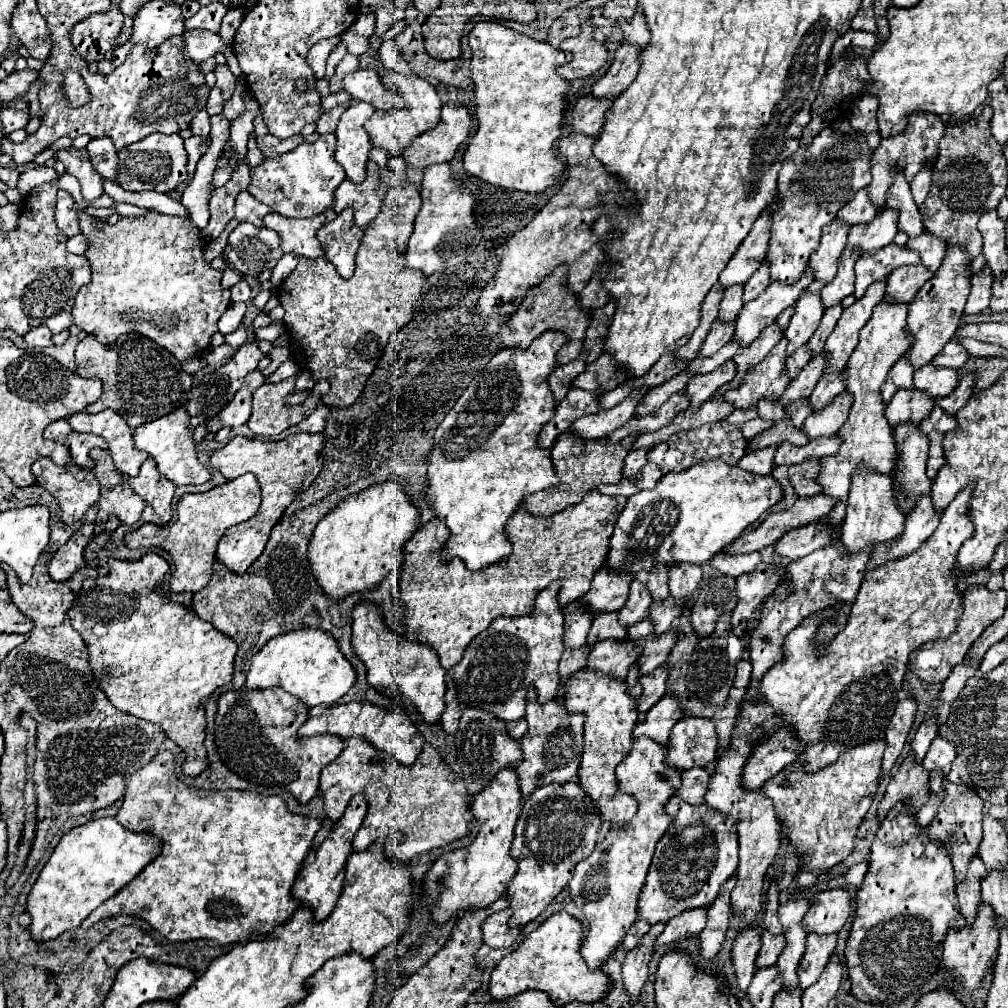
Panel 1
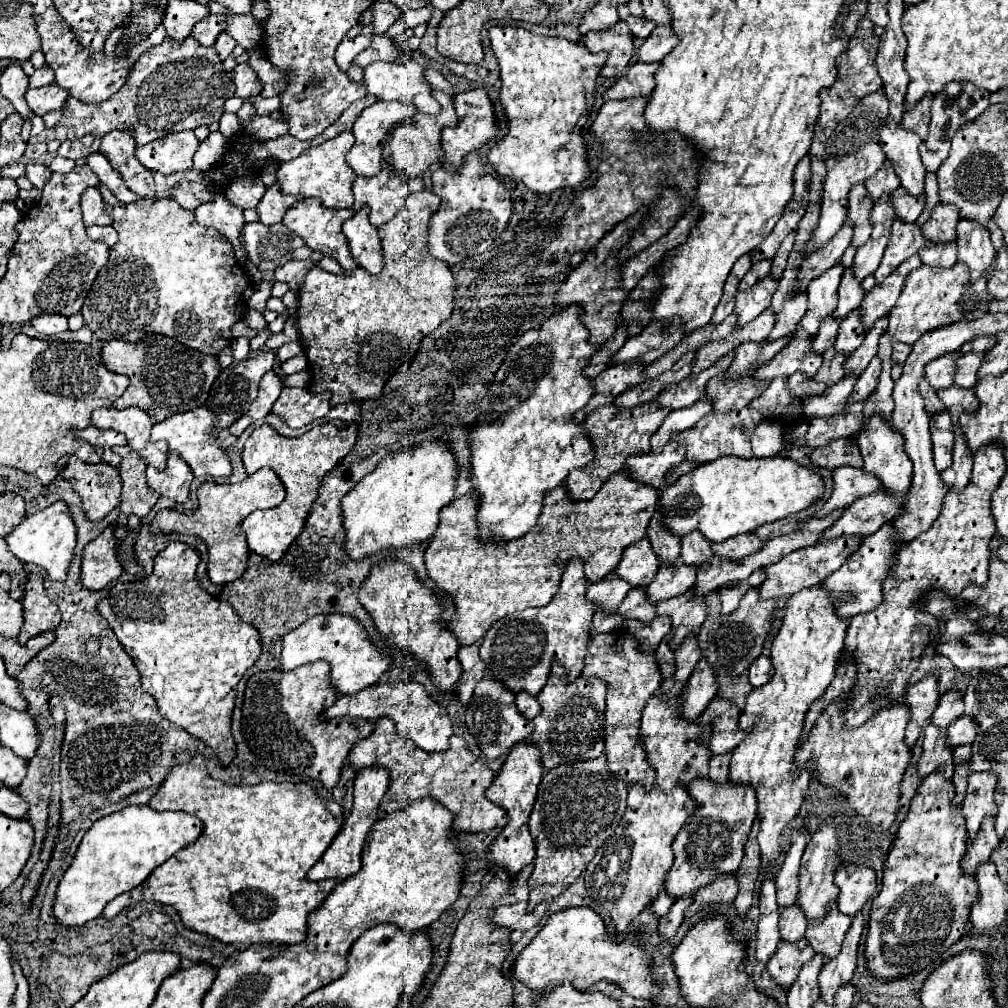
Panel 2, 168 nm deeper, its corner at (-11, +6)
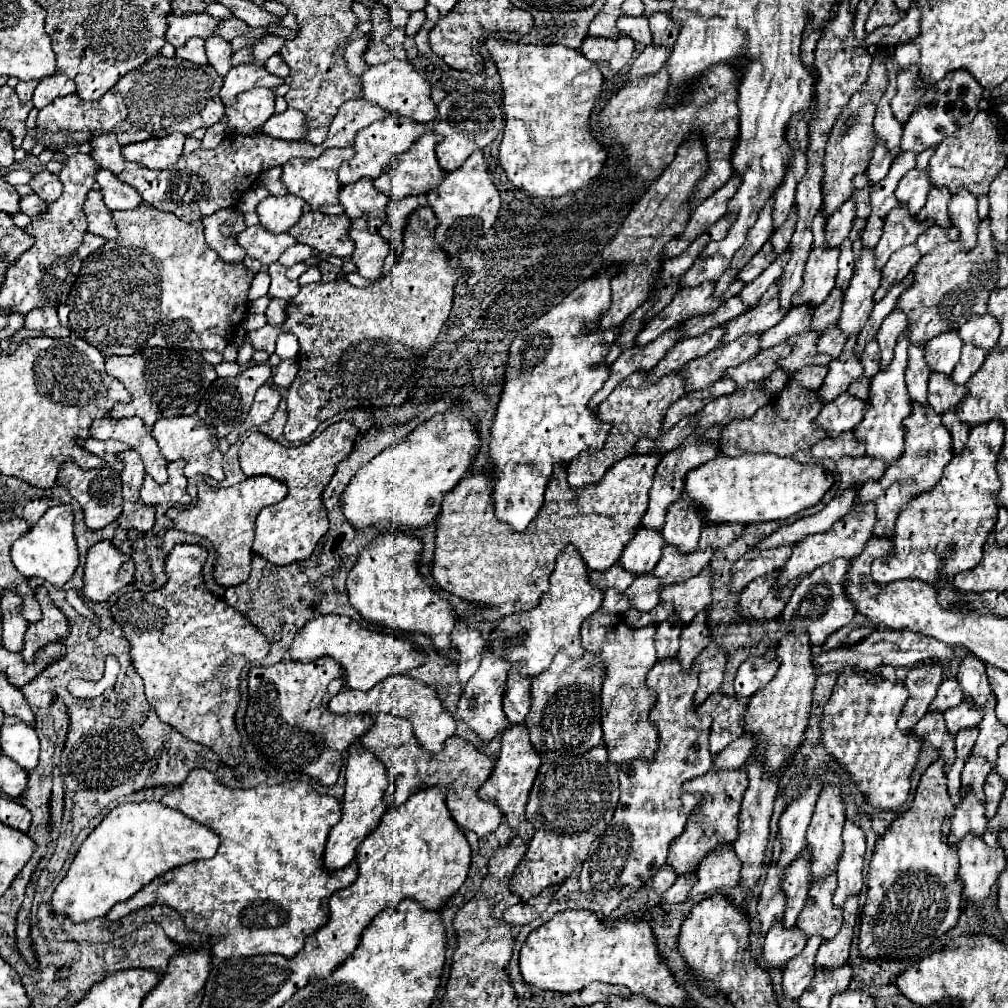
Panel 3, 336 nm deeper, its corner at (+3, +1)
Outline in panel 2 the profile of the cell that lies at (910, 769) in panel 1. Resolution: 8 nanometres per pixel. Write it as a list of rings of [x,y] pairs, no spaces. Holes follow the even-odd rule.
[[[928,724],[924,728],[922,756],[918,760],[918,778],[926,778],[928,774],[942,774],[944,778],[952,778],[954,762],[952,752],[946,748],[946,730],[936,730],[936,726]]]

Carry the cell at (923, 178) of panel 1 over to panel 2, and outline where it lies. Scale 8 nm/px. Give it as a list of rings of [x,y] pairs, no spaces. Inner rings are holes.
[[[952,82],[952,86],[948,86],[948,90],[944,90],[944,94],[936,94],[934,104],[932,104],[932,120],[930,120],[930,134],[926,138],[926,142],[920,144],[920,158],[922,164],[926,168],[928,174],[936,174],[938,168],[944,164],[944,160],[948,158],[948,150],[950,150],[950,142],[954,138],[954,132],[960,124],[978,118],[986,108],[988,108],[988,92],[986,90],[976,90],[974,86],[956,86],[956,82]]]

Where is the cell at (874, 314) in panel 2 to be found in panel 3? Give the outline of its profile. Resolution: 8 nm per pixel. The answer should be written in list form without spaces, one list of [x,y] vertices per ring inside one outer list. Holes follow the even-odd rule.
[[[916,245],[904,247],[902,251],[896,251],[892,255],[892,259],[882,267],[882,283],[874,295],[874,301],[880,301],[896,283],[900,283],[912,271],[912,267],[918,263],[920,257],[922,255]]]

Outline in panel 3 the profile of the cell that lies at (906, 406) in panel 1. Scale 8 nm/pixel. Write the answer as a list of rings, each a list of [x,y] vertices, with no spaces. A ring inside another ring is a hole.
[[[946,331],[944,335],[936,335],[926,343],[926,361],[932,371],[950,375],[960,359],[962,351],[962,339],[958,331]]]

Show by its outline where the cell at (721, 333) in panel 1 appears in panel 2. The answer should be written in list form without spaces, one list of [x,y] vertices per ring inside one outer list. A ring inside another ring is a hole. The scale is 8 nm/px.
[[[766,276],[762,282],[748,288],[746,292],[738,292],[736,306],[734,306],[734,314],[738,316],[736,326],[744,326],[752,322],[760,312],[764,312],[770,306],[770,298],[776,292],[776,286],[778,280]]]

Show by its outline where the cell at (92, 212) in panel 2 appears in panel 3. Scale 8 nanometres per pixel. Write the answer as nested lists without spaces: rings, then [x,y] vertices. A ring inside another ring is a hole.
[[[90,191],[88,199],[84,203],[84,211],[88,217],[88,233],[100,235],[104,239],[118,237],[118,229],[112,221],[112,213],[110,213],[110,209],[106,209],[100,191]]]

